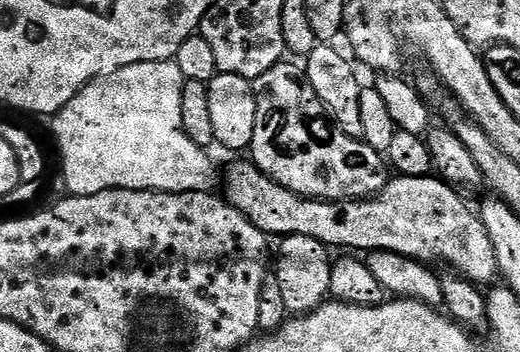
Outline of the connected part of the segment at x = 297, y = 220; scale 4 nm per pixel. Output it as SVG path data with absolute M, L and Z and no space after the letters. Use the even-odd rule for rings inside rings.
M253 162L236 163L226 171L226 202L235 207L256 229L260 229L268 237L285 237L288 235L303 235L316 237L325 247L337 249L347 247L350 253L369 253L371 251L391 251L404 257L420 259L427 265L447 263L451 272L463 275L475 285L493 284L499 278L496 265L496 249L492 249L492 241L488 241L488 229L484 229L481 218L469 207L467 200L457 191L453 191L443 179L421 175L408 177L398 175L384 185L379 195L369 199L306 199L303 195L284 189L279 183L273 183L265 173L254 166Z

